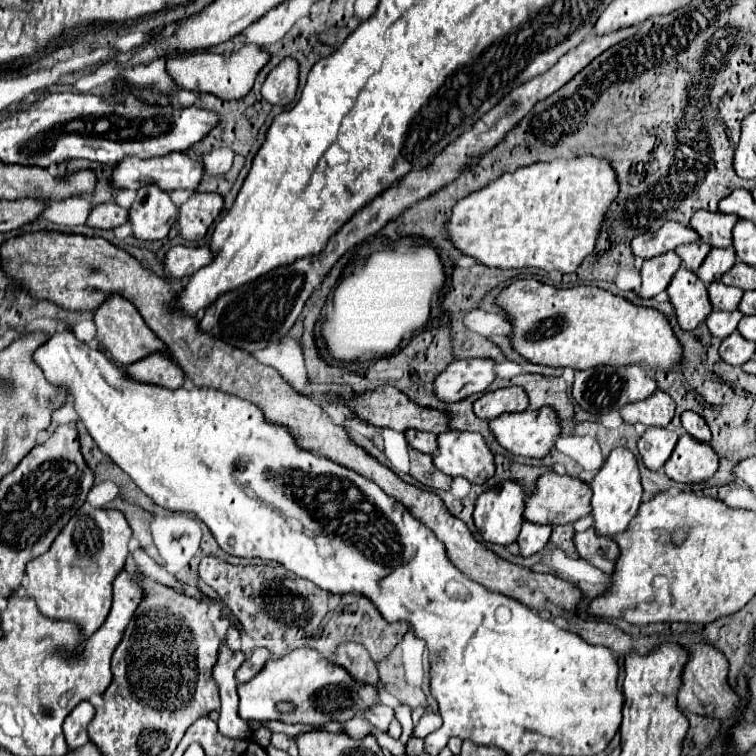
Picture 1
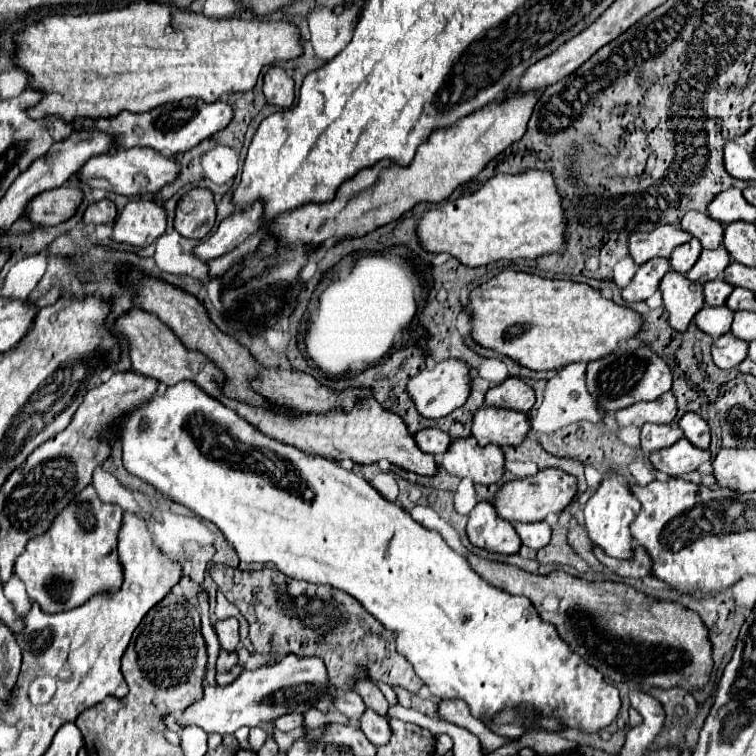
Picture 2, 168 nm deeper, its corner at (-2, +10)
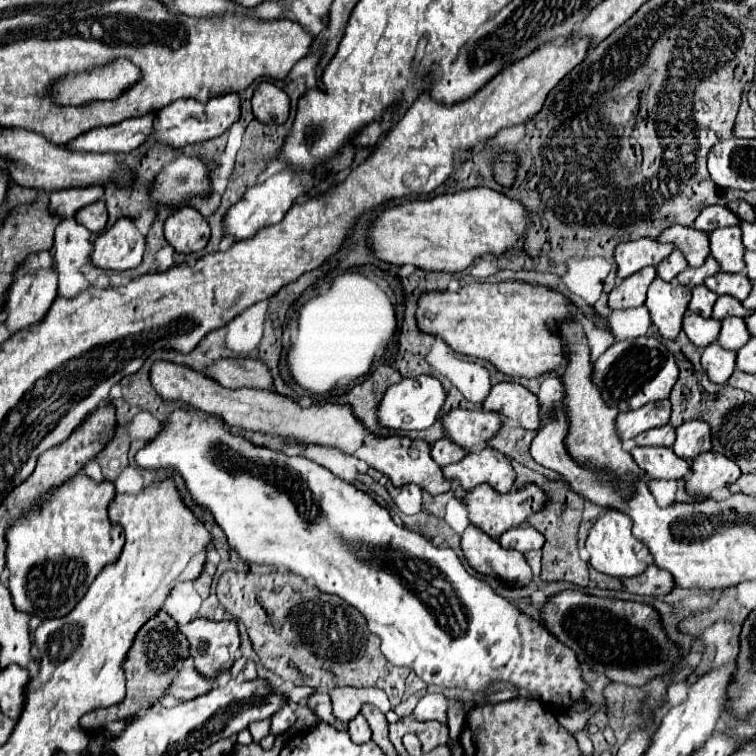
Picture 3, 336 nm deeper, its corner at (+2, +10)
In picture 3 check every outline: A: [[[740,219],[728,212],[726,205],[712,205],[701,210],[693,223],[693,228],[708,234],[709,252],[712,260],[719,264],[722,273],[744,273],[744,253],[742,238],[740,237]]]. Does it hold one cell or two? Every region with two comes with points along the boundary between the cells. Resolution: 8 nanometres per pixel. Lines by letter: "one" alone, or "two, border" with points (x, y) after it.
A: two, border (738, 226), (733, 224), (717, 227), (708, 234)

